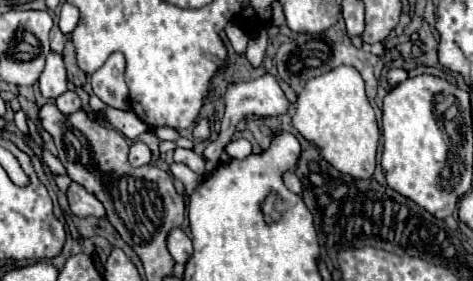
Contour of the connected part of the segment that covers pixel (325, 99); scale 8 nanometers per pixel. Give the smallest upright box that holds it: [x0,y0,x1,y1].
[293,66,381,180]

